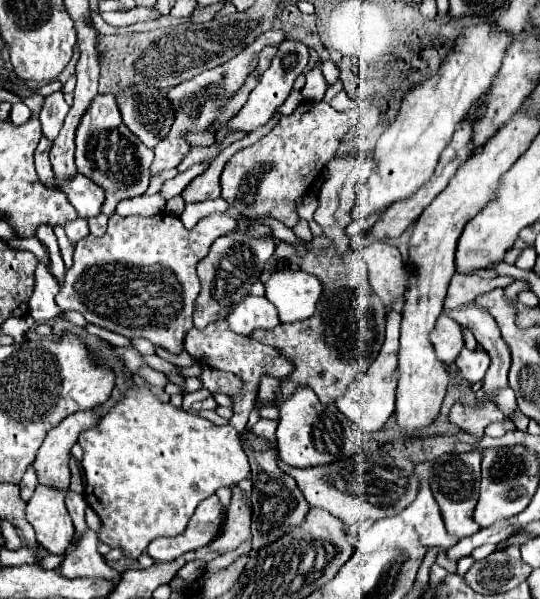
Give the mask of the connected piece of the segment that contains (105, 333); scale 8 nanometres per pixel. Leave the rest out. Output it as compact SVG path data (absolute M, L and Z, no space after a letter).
M87 323L85 326L85 330L87 332L89 332L90 334L97 335L97 336L109 341L111 344L113 344L115 346L128 347L128 348L133 347L130 339L128 339L122 335L110 332L104 328L95 326L93 324Z

